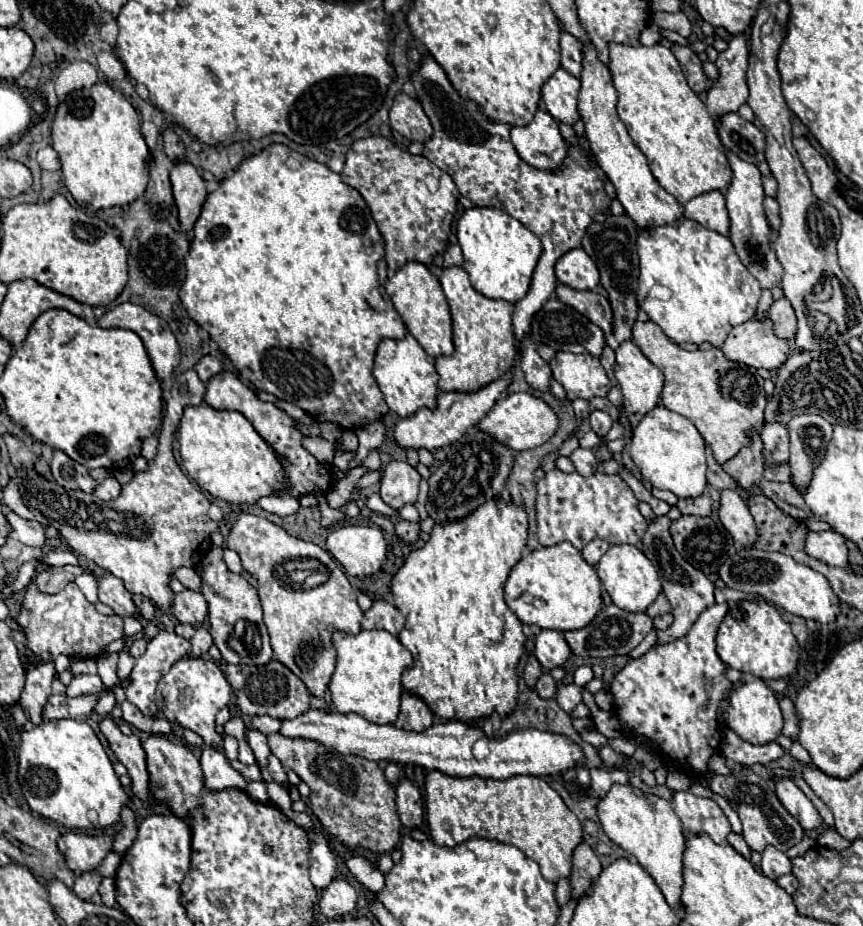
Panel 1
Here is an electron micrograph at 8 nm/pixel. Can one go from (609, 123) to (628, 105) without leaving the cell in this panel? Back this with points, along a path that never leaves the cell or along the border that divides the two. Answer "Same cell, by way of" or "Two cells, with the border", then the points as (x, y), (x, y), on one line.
Two cells, with the border (608, 65), (615, 90), (618, 94), (617, 112), (619, 118), (627, 127), (629, 136), (633, 139), (635, 146), (645, 155), (648, 167), (660, 185)

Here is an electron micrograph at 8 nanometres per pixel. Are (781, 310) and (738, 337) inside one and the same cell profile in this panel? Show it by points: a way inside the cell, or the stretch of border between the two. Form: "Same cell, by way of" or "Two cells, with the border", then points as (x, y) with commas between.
Two cells, with the border (765, 317), (772, 322), (772, 329), (777, 338), (782, 338), (783, 340), (788, 340), (792, 343)

